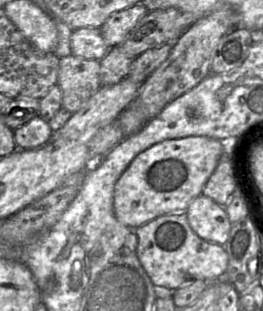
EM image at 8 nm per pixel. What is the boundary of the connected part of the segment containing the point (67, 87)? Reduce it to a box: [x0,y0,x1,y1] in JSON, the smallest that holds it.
[57,55,100,112]

